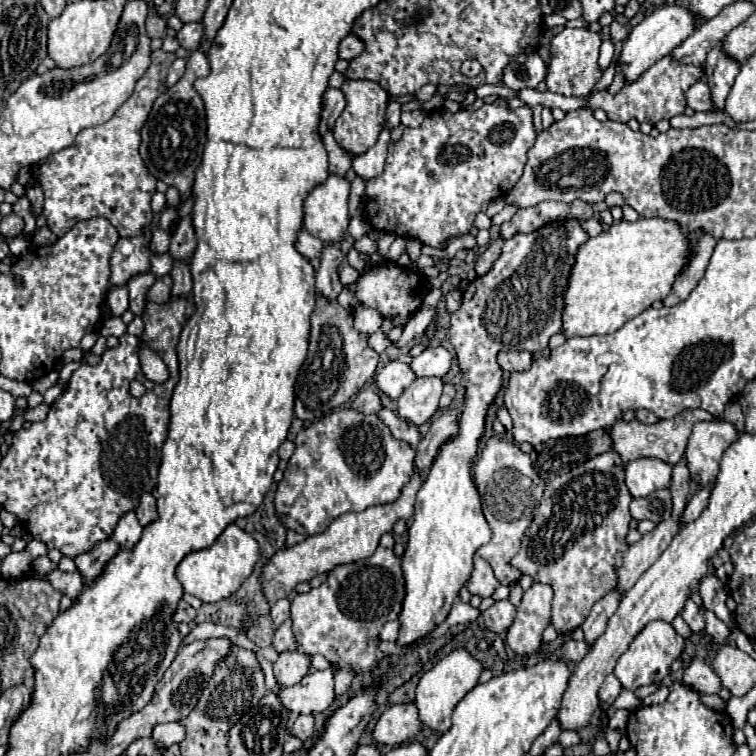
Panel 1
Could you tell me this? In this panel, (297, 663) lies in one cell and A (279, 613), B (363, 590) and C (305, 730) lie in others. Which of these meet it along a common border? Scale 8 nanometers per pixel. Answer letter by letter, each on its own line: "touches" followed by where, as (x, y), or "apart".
A: apart
B: touches (304, 652)
C: apart

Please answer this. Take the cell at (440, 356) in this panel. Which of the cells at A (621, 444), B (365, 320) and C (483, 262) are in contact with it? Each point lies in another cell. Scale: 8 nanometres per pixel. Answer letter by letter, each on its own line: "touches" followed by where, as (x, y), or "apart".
A: apart
B: apart
C: apart

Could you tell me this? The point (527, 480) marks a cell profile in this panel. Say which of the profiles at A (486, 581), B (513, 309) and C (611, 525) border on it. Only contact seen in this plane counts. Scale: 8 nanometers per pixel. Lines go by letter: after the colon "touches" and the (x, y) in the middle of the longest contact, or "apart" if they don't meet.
A: touches (490, 567)
B: touches (481, 506)
C: touches (526, 532)

